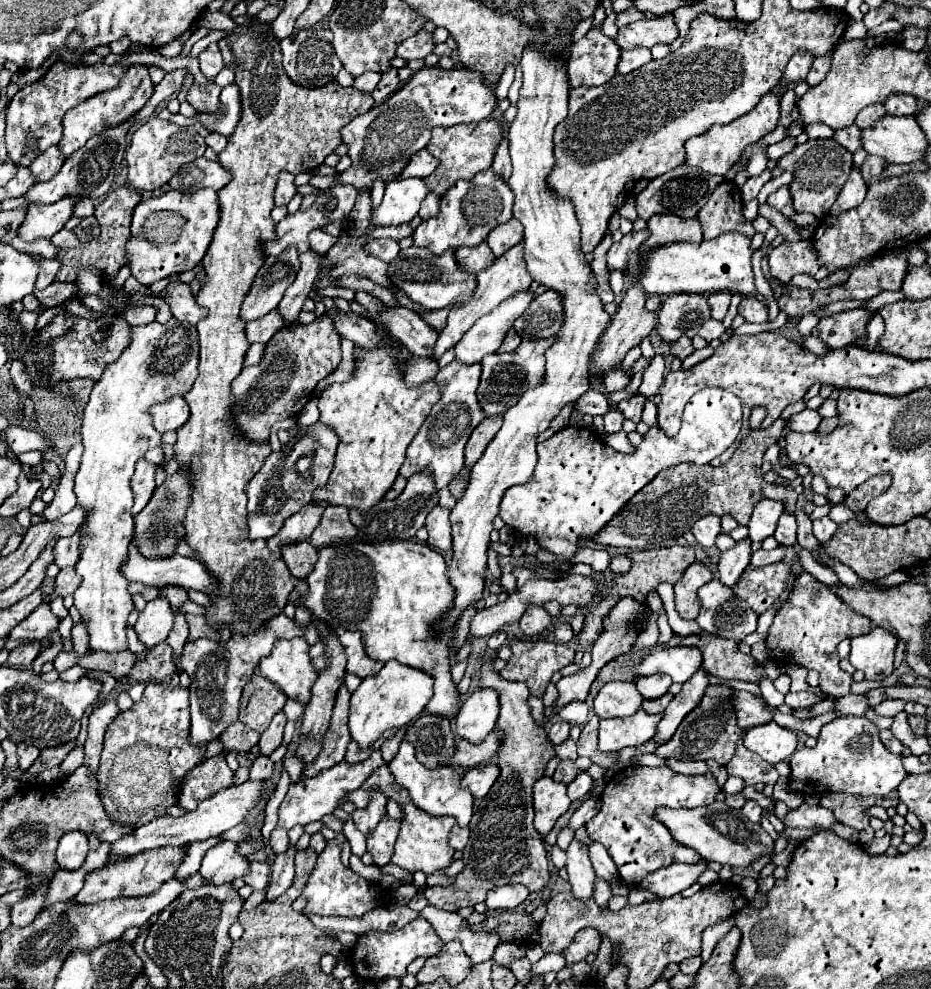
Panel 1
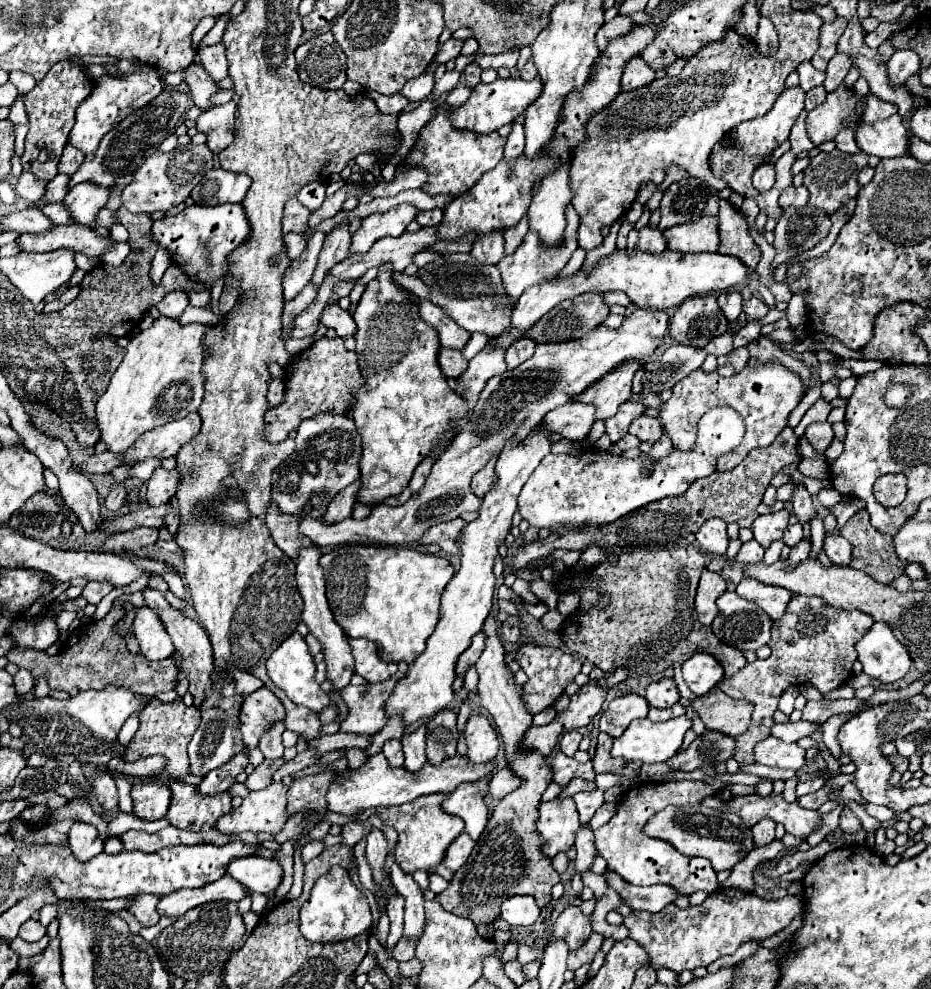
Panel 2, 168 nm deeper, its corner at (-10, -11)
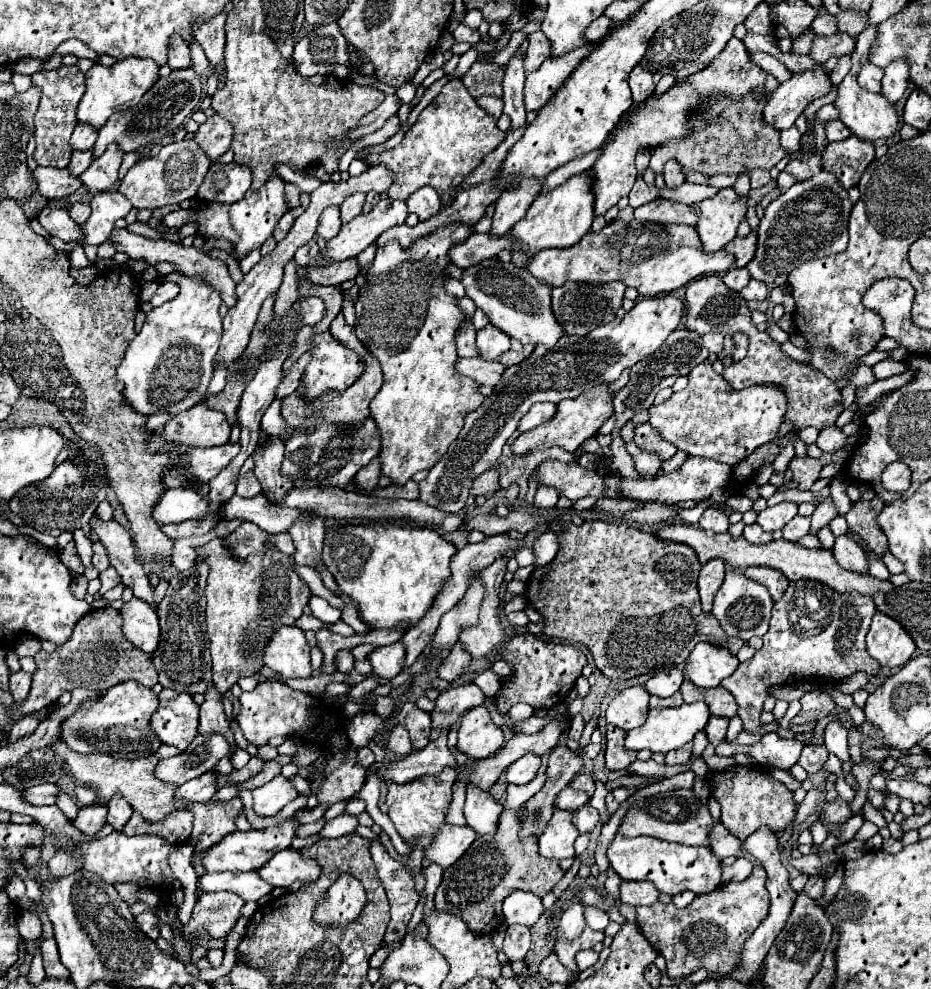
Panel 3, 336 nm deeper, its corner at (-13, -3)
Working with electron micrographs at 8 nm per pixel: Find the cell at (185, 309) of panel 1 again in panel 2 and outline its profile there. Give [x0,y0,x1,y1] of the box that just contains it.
[157,290,189,318]

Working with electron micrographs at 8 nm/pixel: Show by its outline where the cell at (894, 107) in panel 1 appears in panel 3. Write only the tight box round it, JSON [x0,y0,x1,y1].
[810,34,856,62]

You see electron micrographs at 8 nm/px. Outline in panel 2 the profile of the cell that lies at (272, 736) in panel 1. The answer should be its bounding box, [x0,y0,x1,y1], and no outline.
[247,758,285,790]

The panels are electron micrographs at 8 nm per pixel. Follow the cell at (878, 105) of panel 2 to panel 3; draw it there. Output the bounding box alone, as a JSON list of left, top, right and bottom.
[858,62,884,94]

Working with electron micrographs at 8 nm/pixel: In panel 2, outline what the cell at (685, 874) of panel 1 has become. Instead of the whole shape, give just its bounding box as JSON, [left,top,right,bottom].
[603,870,679,912]

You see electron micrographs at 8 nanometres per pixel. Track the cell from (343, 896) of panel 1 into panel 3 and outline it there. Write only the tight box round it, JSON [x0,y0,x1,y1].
[314,874,366,926]

